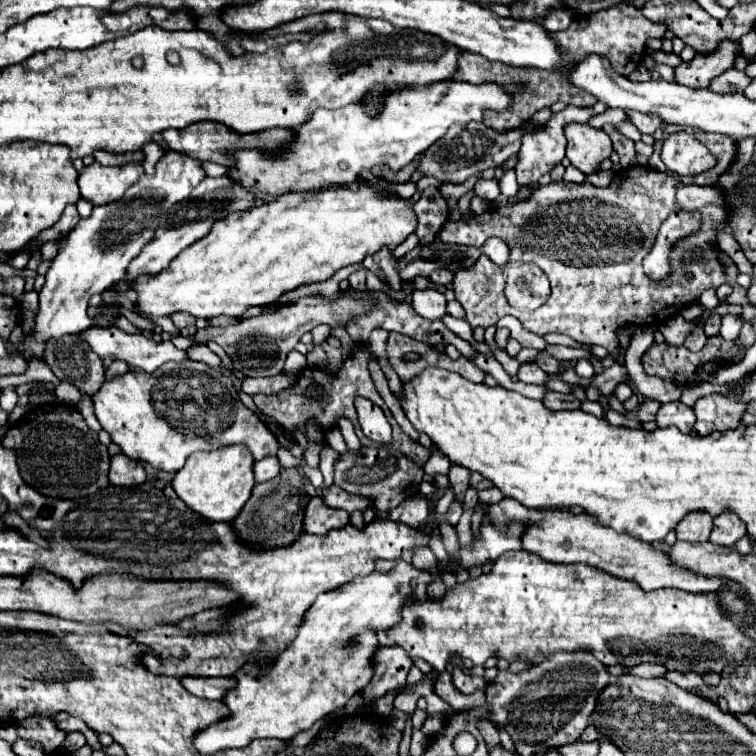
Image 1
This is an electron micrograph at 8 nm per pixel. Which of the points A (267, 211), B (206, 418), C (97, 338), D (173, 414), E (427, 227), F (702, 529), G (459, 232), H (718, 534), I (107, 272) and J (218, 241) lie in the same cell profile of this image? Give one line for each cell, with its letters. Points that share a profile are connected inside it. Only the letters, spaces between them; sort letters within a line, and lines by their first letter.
A J
B D
C
E
F
G
H
I

